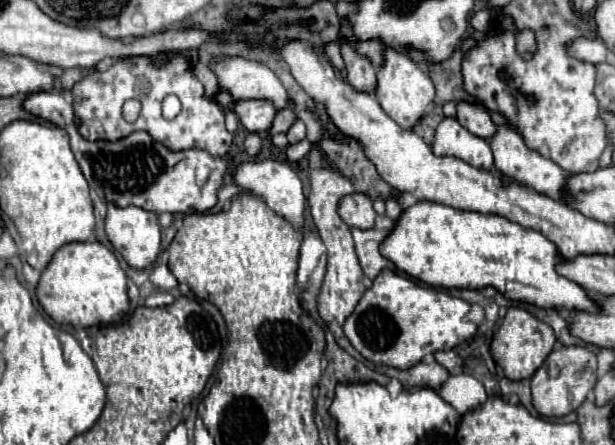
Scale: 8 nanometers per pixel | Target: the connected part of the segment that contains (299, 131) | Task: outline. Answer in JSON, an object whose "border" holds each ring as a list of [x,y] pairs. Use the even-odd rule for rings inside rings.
{"border":[[[295,118],[293,126],[287,132],[287,138],[289,138],[289,144],[295,144],[295,142],[299,142],[299,140],[305,138],[305,124],[303,124],[301,118]]]}

